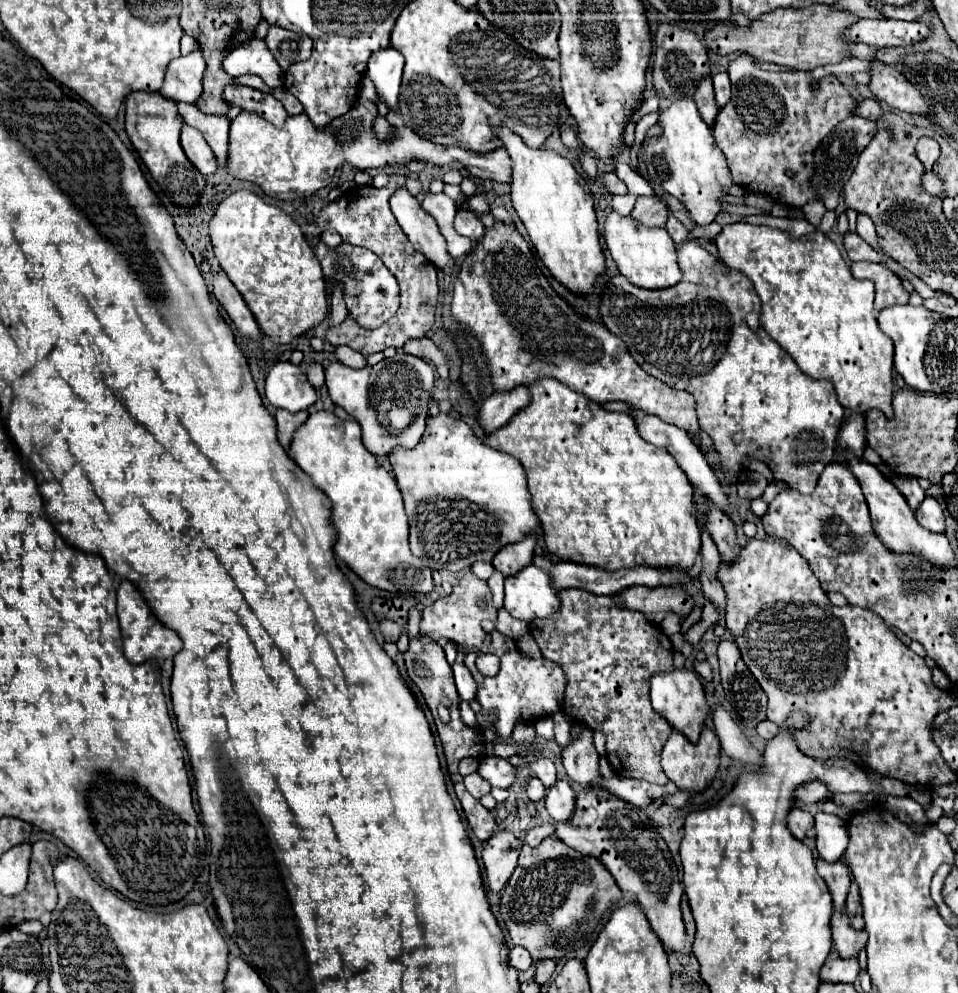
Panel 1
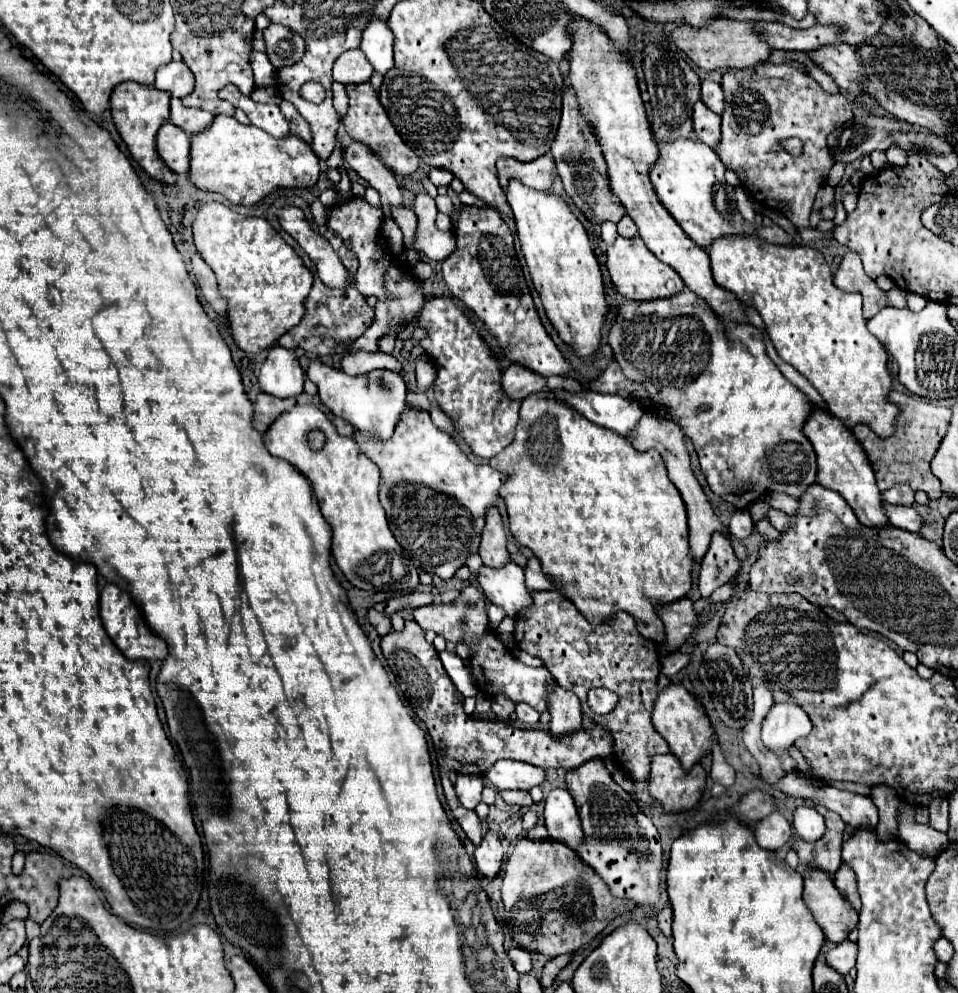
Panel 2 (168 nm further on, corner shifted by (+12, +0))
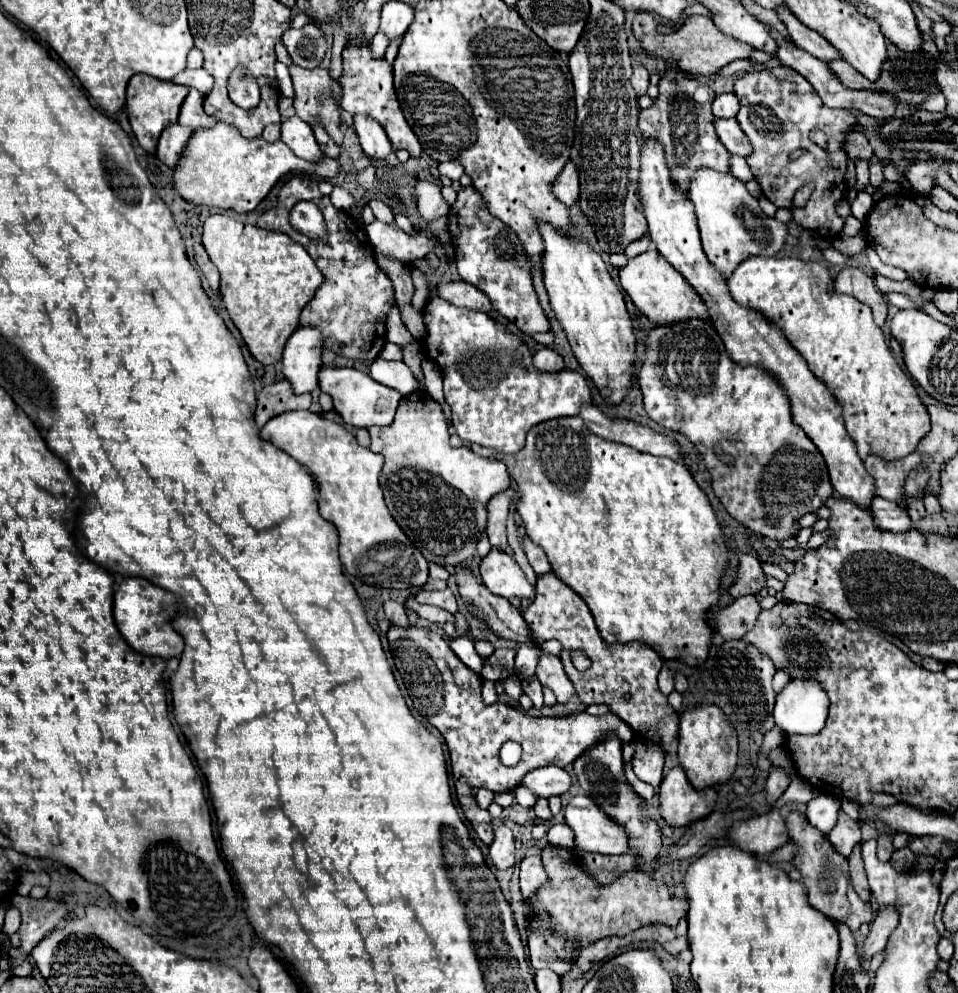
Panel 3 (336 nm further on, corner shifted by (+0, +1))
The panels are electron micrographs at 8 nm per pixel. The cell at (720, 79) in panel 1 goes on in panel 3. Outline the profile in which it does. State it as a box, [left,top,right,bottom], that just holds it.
[712,94,740,118]

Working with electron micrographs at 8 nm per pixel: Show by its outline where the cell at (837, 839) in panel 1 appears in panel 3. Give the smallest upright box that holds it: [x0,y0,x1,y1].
[806,796,840,834]

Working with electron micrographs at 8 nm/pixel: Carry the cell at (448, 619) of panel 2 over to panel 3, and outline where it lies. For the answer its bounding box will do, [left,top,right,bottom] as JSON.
[406,598,456,624]

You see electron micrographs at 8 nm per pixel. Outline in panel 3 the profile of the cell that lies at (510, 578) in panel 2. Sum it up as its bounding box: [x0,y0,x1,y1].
[480,548,534,598]

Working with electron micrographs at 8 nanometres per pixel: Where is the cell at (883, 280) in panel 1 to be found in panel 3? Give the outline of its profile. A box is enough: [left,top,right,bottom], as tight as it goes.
[834,266,888,326]

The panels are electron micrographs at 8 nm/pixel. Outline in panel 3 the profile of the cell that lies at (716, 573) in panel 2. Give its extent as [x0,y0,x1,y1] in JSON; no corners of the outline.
[728,552,764,598]

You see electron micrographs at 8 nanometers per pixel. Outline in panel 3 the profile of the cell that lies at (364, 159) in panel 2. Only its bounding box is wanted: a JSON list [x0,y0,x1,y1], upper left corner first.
[354,116,392,160]

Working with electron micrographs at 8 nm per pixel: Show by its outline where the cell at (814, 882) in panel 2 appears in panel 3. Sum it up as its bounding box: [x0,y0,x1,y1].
[788,814,874,932]

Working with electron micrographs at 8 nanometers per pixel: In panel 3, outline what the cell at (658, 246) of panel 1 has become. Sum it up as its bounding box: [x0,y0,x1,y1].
[620,248,708,324]

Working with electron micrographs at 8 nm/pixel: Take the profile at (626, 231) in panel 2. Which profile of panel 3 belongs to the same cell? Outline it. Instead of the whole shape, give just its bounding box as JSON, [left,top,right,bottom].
[626,236,650,258]

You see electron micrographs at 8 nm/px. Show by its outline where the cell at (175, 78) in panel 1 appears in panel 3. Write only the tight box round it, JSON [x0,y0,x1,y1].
[172,68,214,94]

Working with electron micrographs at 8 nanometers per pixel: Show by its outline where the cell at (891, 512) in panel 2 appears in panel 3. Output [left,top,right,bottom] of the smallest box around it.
[872,498,912,532]

